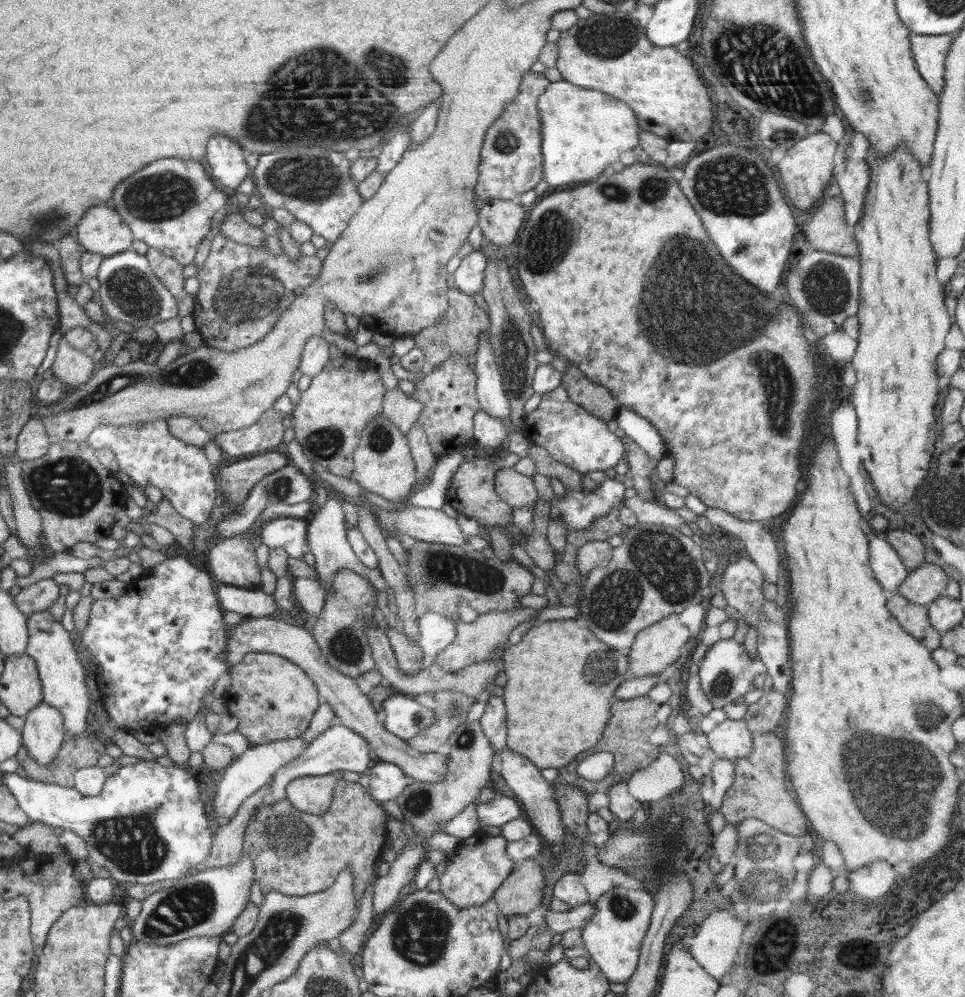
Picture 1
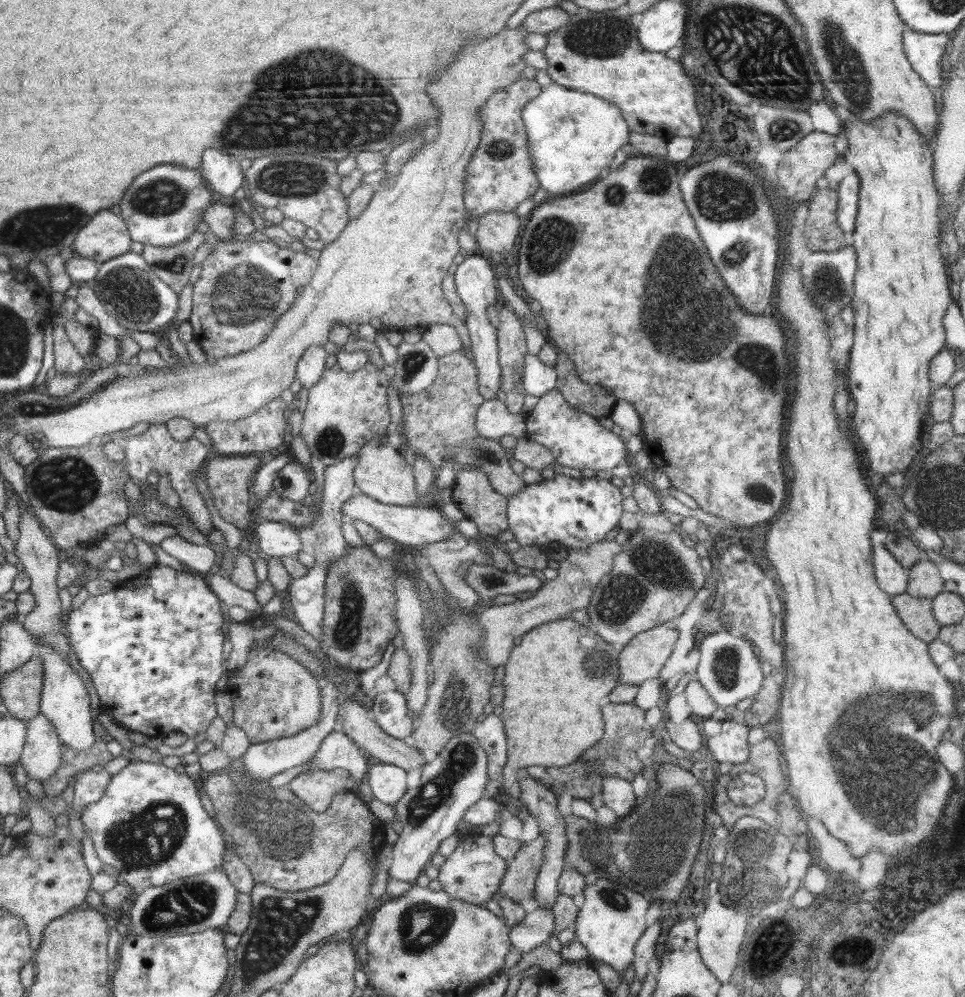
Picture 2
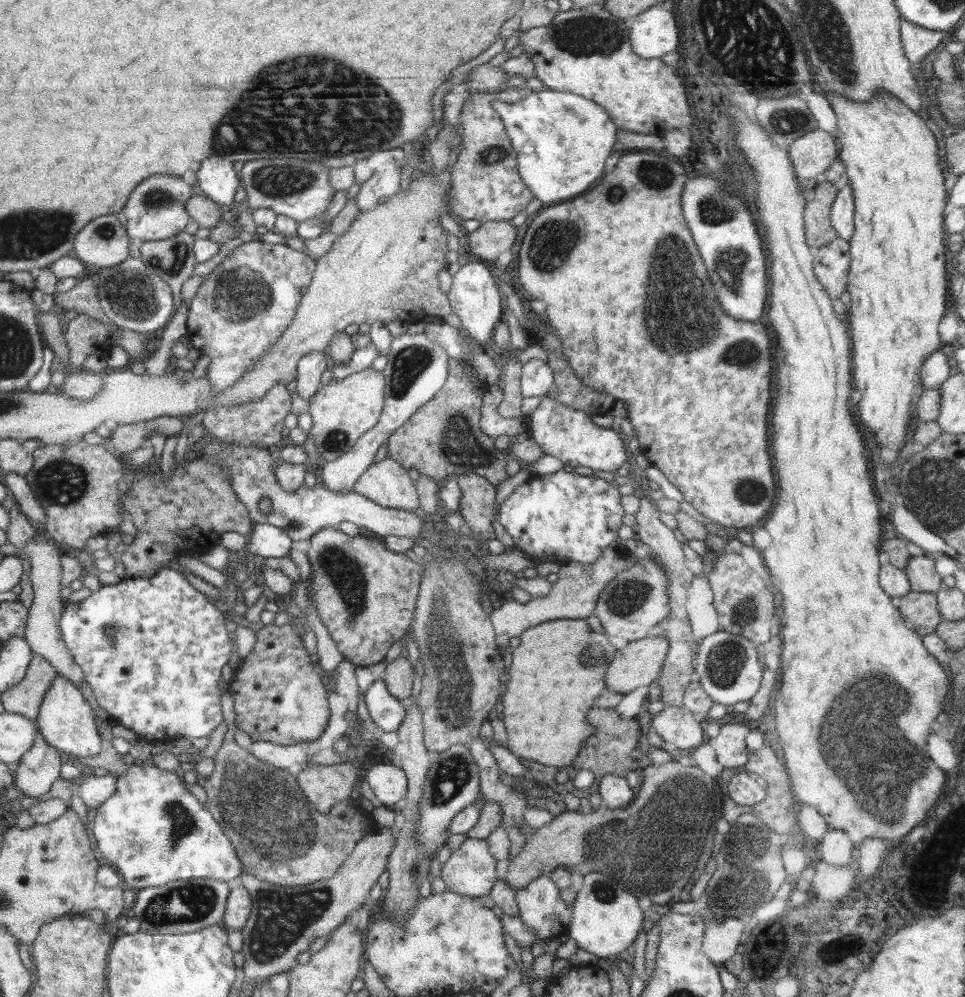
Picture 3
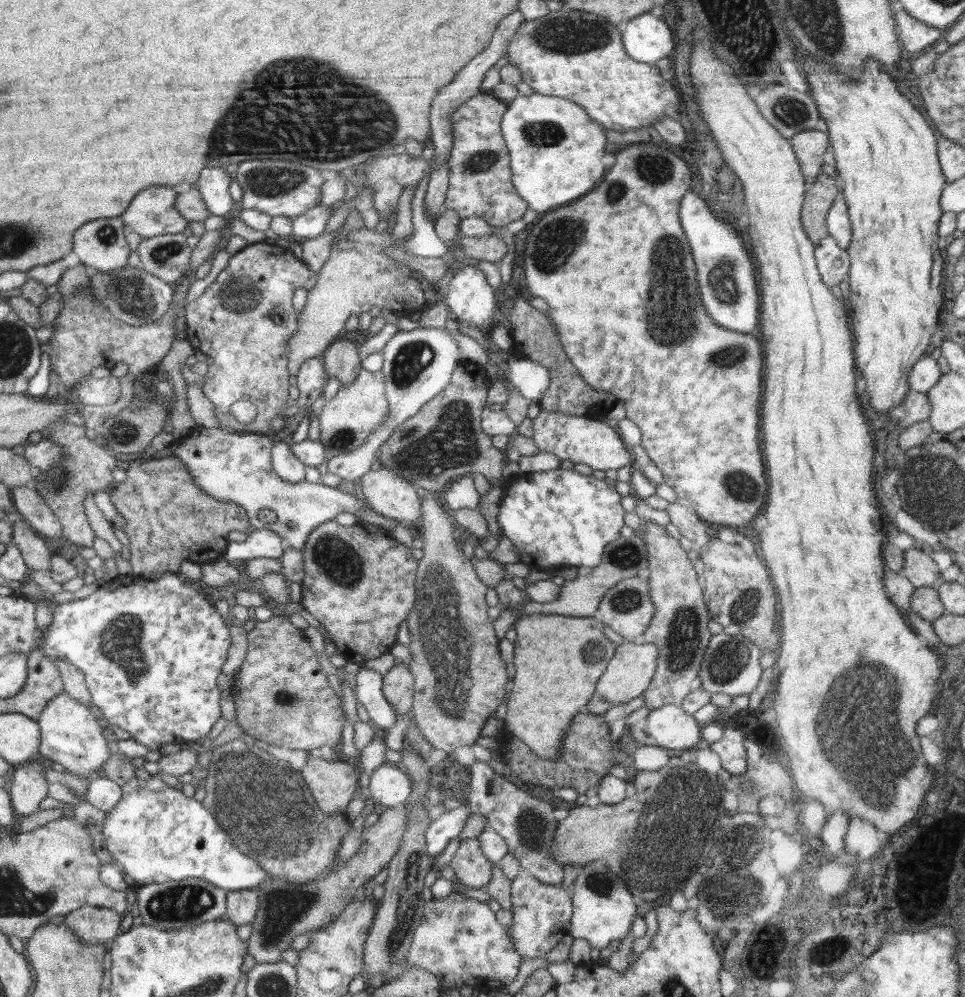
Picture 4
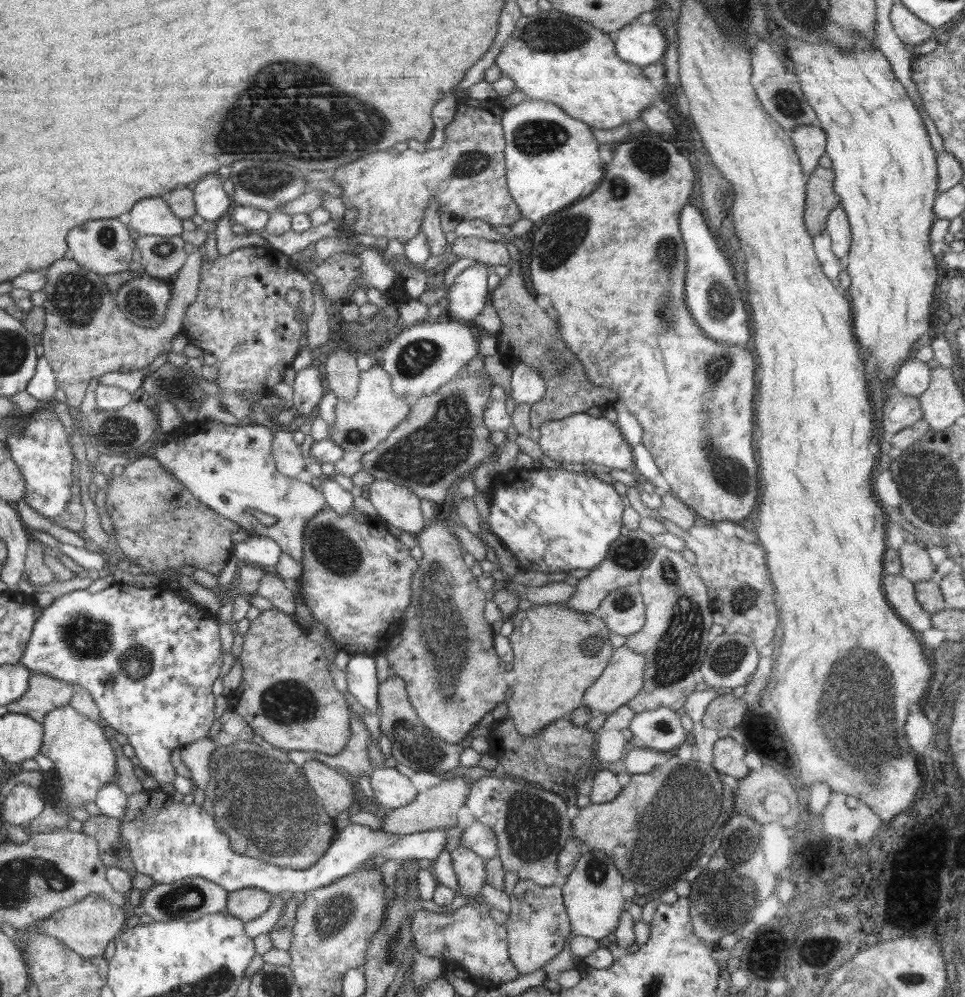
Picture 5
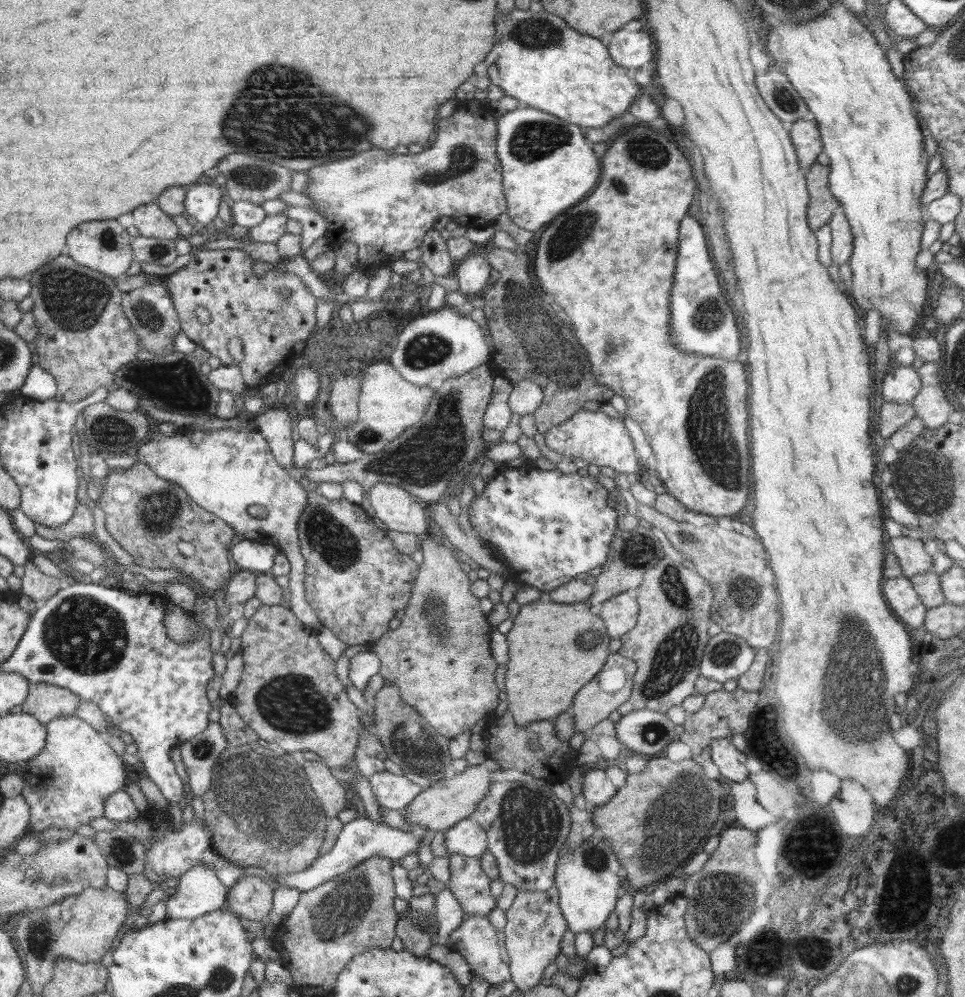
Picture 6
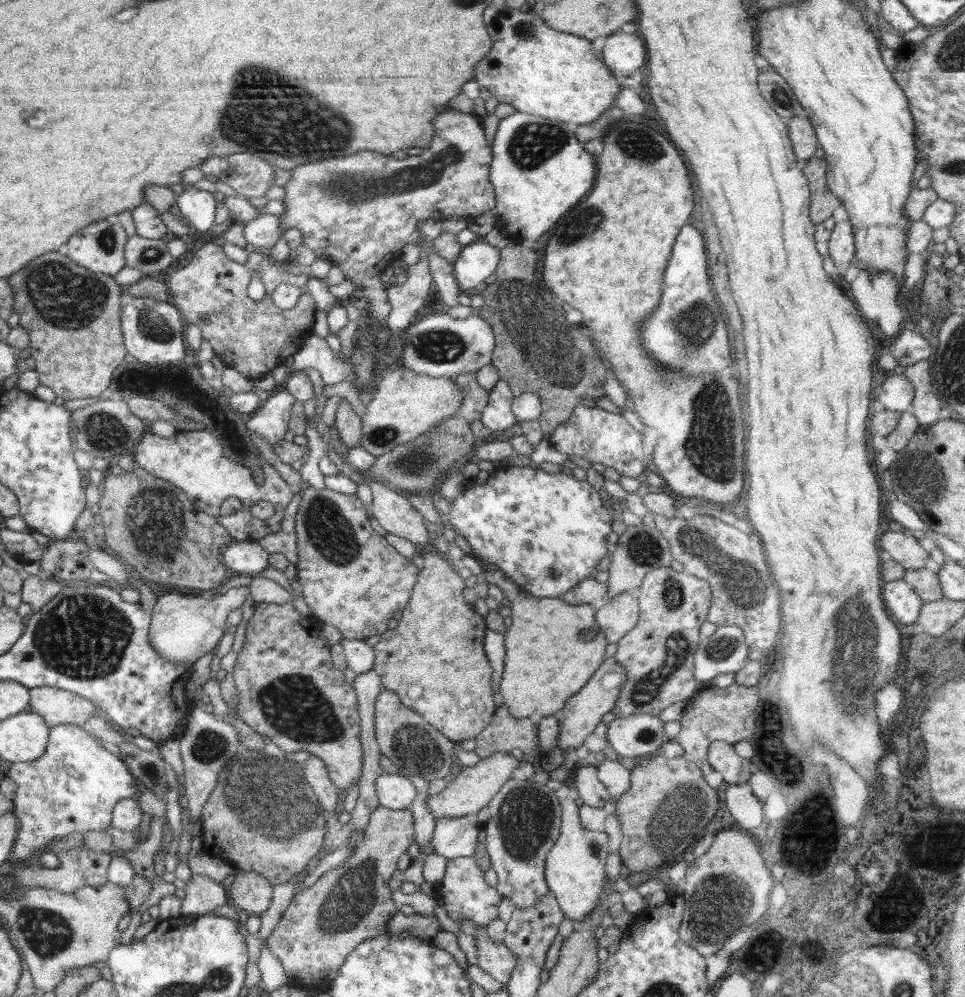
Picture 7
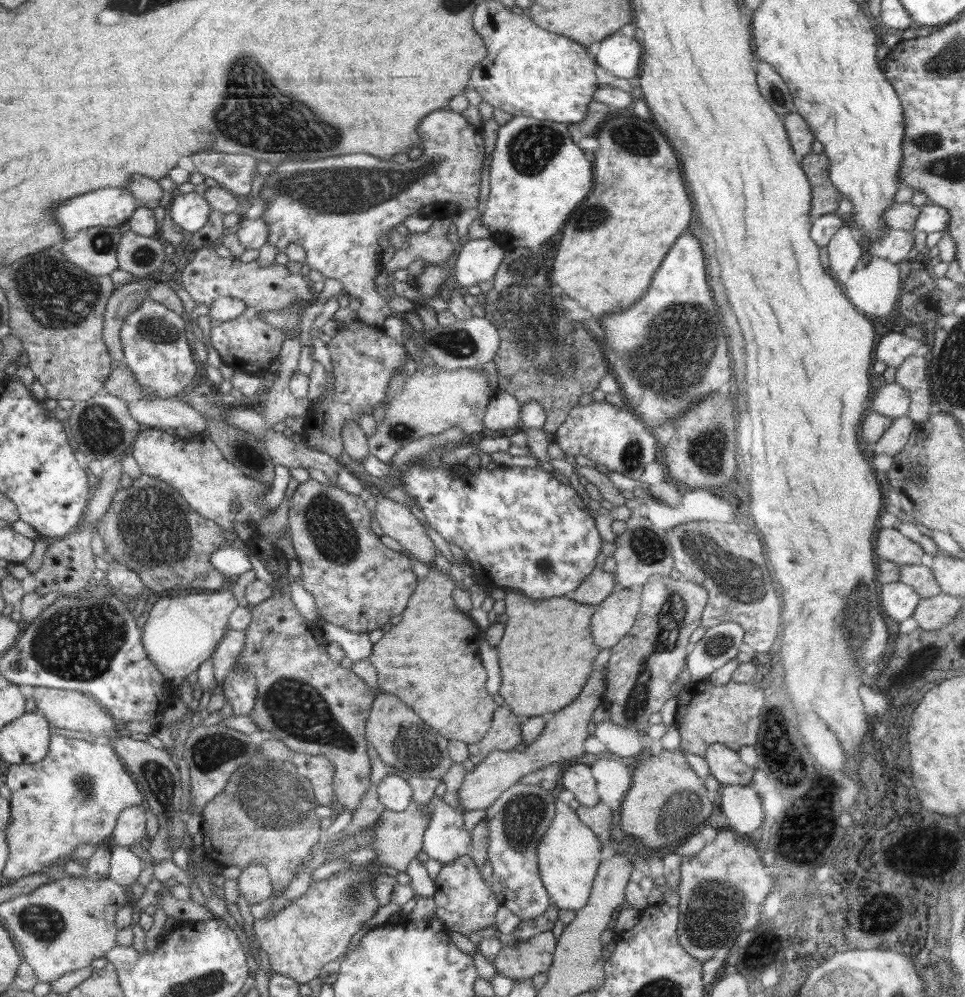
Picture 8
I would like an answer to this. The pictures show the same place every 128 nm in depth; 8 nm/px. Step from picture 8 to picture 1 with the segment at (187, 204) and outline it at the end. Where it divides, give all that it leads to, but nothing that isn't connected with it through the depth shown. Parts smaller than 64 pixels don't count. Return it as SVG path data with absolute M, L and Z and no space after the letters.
M214 136L208 140L206 162L210 166L210 174L226 188L236 189L252 171L247 163L246 152L241 144L226 136Z

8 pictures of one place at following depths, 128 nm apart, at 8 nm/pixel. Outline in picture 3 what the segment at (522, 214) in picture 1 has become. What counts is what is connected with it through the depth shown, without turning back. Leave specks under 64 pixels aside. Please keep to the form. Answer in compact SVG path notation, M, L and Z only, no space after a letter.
M495 220L481 223L474 231L469 233L470 250L477 257L487 261L495 261L506 250L514 249L517 228L508 220Z

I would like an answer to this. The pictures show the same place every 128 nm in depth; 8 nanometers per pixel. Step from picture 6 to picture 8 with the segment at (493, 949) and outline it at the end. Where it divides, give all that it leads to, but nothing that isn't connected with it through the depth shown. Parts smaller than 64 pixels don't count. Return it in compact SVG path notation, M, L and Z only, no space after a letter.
M552 930L536 934L532 938L520 941L519 944L513 946L502 946L496 958L491 962L496 965L498 975L511 978L512 980L523 980L524 978L532 978L536 974L547 971L549 965L553 962L553 955L556 947L556 934Z

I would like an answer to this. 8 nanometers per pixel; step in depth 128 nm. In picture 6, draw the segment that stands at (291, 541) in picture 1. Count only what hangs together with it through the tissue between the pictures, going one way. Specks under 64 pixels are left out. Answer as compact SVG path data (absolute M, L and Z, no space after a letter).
M241 538L237 539L230 549L230 558L235 560L239 568L267 574L279 553L279 549L274 545Z

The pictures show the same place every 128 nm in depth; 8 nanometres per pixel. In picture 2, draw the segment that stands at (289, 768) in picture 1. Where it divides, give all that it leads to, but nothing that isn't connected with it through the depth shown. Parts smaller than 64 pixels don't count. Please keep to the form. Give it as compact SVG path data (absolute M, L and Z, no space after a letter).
M334 731L326 736L318 752L308 763L311 764L310 770L342 768L354 778L356 784L365 781L370 768L364 750L342 731Z

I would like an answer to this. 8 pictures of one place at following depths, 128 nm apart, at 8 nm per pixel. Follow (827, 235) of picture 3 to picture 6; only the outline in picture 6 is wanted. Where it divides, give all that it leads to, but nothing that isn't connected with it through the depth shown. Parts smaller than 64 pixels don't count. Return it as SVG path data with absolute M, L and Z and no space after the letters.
M818 162L804 170L809 192L807 221L814 232L828 225L833 214L840 209L840 201L829 191L829 172L829 165Z

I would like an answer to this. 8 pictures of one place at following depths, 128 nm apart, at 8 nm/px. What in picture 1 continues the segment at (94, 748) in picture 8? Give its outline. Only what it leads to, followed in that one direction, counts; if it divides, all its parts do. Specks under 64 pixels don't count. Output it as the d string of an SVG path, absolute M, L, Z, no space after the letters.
M49 611L33 612L27 619L29 634L26 654L37 664L41 680L43 702L56 708L64 719L64 730L69 737L85 736L86 718L92 701L86 688L85 669L72 644L72 634L56 621Z

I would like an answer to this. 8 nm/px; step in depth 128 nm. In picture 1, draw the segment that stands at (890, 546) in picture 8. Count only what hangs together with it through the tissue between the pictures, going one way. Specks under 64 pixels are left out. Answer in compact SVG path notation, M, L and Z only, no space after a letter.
M926 562L909 571L896 592L911 603L928 606L936 598L947 596L946 584L949 579L942 567Z

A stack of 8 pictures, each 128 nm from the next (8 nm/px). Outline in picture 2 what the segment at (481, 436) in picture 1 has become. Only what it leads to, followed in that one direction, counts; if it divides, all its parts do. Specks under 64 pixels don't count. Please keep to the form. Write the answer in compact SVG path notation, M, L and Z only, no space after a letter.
M501 398L485 400L478 408L475 427L480 436L497 441L508 435L519 439L527 434L525 415L510 413Z

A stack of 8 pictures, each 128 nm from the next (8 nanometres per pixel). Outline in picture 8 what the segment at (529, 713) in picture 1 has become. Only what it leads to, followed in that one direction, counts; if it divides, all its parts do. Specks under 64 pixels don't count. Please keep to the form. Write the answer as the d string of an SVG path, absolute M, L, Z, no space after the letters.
M511 588L505 589L504 600L504 614L510 616L510 620L504 624L503 637L496 646L501 668L499 694L515 715L540 717L544 712L556 713L580 694L601 651L601 648L595 645L591 631L591 616L596 606L580 604L568 596L552 597L537 602Z

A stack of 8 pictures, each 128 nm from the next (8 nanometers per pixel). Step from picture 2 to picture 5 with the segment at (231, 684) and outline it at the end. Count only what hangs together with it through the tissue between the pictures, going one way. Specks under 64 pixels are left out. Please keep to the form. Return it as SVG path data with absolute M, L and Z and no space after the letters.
M276 607L263 610L243 635L245 641L238 658L243 666L242 682L235 691L227 694L227 702L229 708L248 723L255 734L262 736L274 748L310 755L317 751L334 756L344 751L350 741L349 705L344 694L336 688L324 651L308 638L307 631L293 616Z

